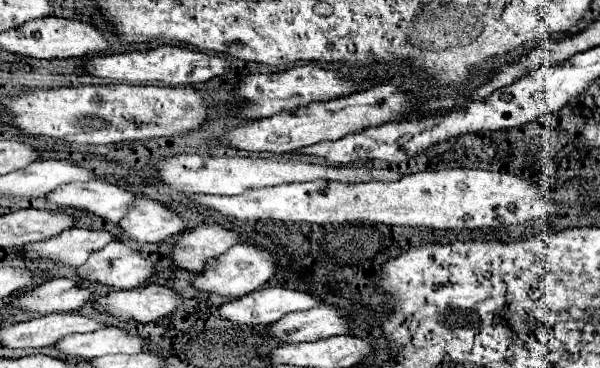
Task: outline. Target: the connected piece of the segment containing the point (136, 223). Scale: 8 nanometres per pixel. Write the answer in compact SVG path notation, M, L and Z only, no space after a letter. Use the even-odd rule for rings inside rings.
M146 196L134 198L118 226L128 236L128 240L138 244L172 240L184 230L182 218L178 214Z

